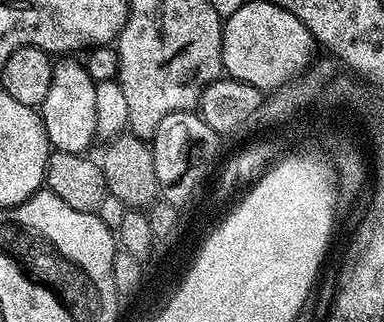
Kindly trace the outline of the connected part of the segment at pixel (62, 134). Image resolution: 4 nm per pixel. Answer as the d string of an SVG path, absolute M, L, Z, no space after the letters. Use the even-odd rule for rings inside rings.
M65 57L53 64L51 89L40 105L41 120L53 151L75 153L88 152L92 141L97 137L96 129L96 87L97 84L89 75L89 68L84 62L76 63L76 58Z

